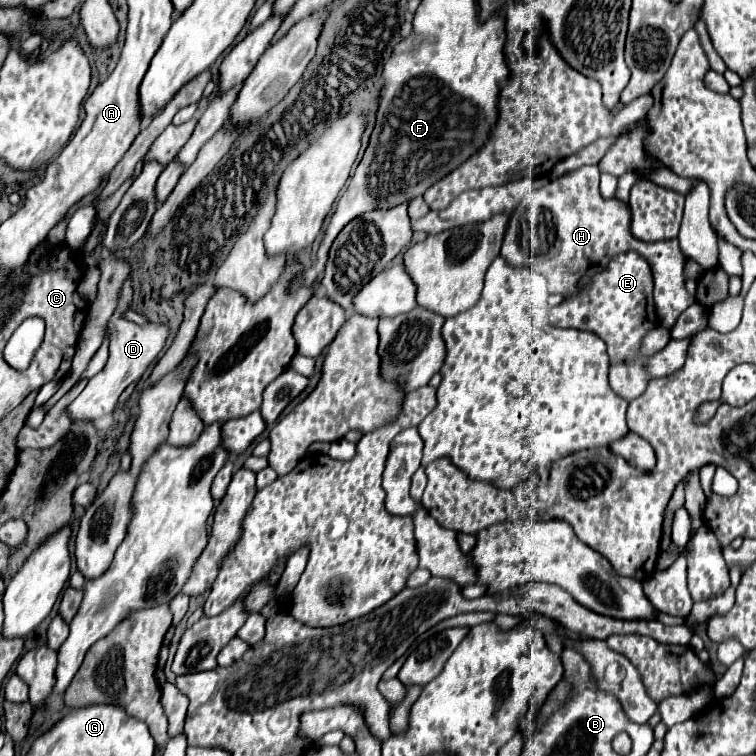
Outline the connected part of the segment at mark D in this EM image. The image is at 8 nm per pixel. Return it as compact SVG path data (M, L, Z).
M127 279L125 285L123 285L123 293L121 293L121 301L113 313L113 317L109 319L107 327L111 329L111 343L109 343L109 361L107 365L95 375L89 379L87 387L77 395L77 399L67 407L67 413L69 413L69 419L71 421L91 421L95 423L97 419L101 419L103 415L109 415L115 405L117 405L117 399L121 395L121 391L137 381L145 369L155 361L155 357L159 355L159 351L163 349L165 345L165 339L167 339L167 327L165 325L149 325L149 327L139 327L137 323L131 323L131 321L125 321L121 317L121 313L129 307L129 301L131 301L131 281Z

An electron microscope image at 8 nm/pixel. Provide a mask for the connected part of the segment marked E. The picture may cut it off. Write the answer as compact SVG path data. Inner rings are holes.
M633 251L621 253L613 257L605 273L597 275L585 293L569 297L561 305L553 307L549 321L559 327L597 333L605 341L609 359L613 363L629 363L633 359L641 359L641 341L651 329L657 329L661 325L651 299L651 291L653 279L649 275L647 261Z

